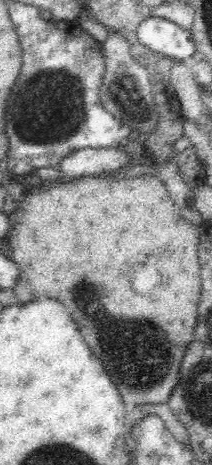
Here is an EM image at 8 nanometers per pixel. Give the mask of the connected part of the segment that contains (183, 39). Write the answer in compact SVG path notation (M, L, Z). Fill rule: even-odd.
M148 16L138 25L136 32L138 42L147 50L162 54L168 60L191 61L191 55L196 51L192 41L192 31L177 28L175 24L162 17Z

